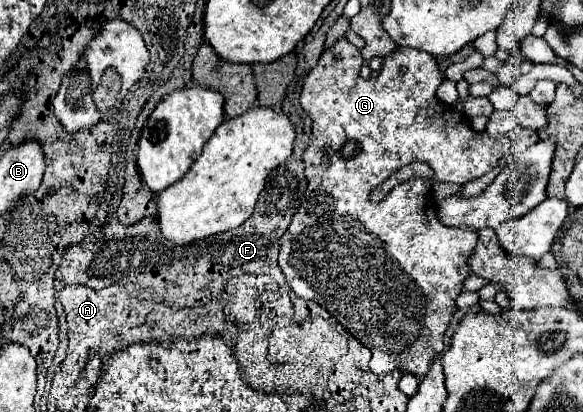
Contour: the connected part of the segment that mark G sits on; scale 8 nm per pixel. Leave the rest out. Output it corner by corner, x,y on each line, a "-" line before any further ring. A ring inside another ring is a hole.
340,38
322,52
318,64
304,78
300,106
312,120
312,138
304,150
308,188
282,236
278,266
298,298
314,298
356,340
370,348
370,370
374,374
400,370
422,378
432,358
444,350
442,338
456,312
462,282
470,274
468,258
474,254
478,238
474,228
450,228
438,220
432,184
466,184
484,176
512,150
512,142
506,136
476,132
462,112
438,102
436,90
442,84
438,62
430,54
422,54
422,50
396,48
394,54
384,56
384,64
374,80
362,80
360,68
360,50
346,38
-
410,162
428,164
432,176
410,178
394,186
382,202
370,202
370,192

